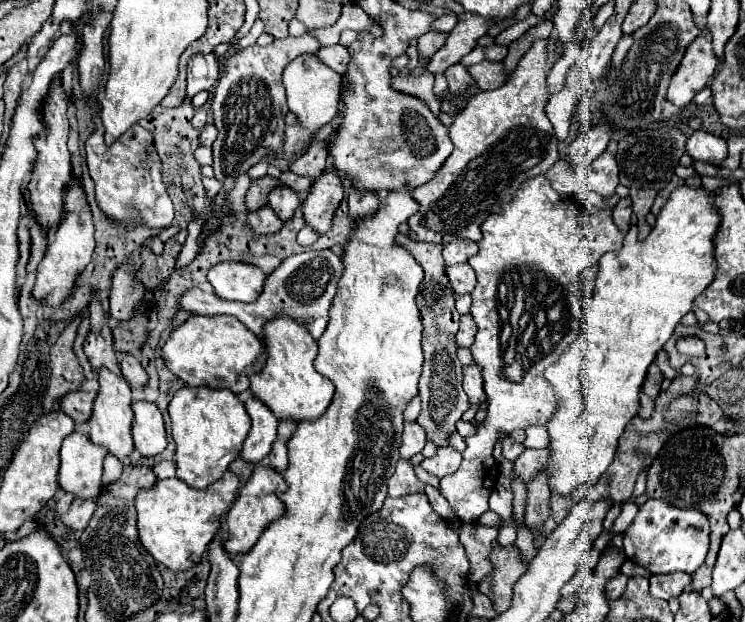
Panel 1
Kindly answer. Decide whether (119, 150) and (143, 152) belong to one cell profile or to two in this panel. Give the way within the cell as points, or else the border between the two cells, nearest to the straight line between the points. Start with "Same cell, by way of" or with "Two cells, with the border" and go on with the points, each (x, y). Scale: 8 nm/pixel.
Same cell, by way of (131, 155)

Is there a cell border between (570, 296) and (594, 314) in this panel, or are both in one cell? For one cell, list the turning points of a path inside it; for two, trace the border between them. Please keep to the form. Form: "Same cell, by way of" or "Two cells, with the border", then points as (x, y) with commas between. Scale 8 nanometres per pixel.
Two cells, with the border (581, 331), (581, 320), (584, 314), (584, 305), (586, 300)

